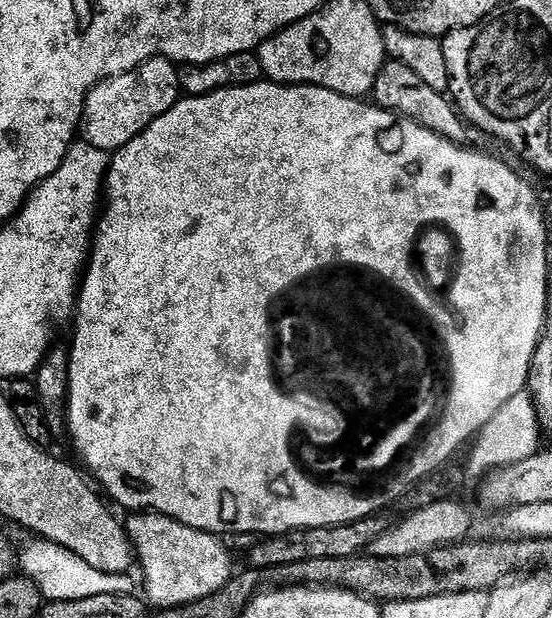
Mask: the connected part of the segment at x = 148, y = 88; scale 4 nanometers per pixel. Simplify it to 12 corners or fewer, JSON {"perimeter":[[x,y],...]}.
{"perimeter":[[160,57],[98,82],[82,141],[119,150],[180,97]]}

